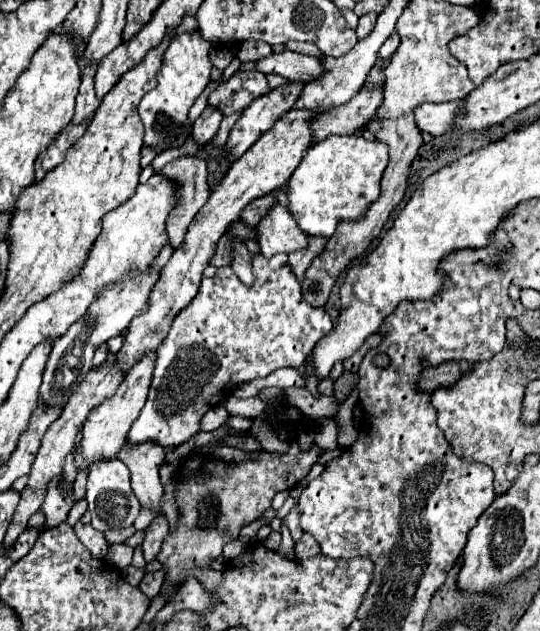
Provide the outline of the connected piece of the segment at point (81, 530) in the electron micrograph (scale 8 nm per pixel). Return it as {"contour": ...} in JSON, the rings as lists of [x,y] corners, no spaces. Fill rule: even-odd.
{"contour":[[[76,523],[74,525],[74,531],[78,533],[78,539],[90,549],[90,553],[98,559],[106,559],[108,557],[108,541],[104,537],[102,531],[96,531],[92,525],[82,525],[82,523]]]}

